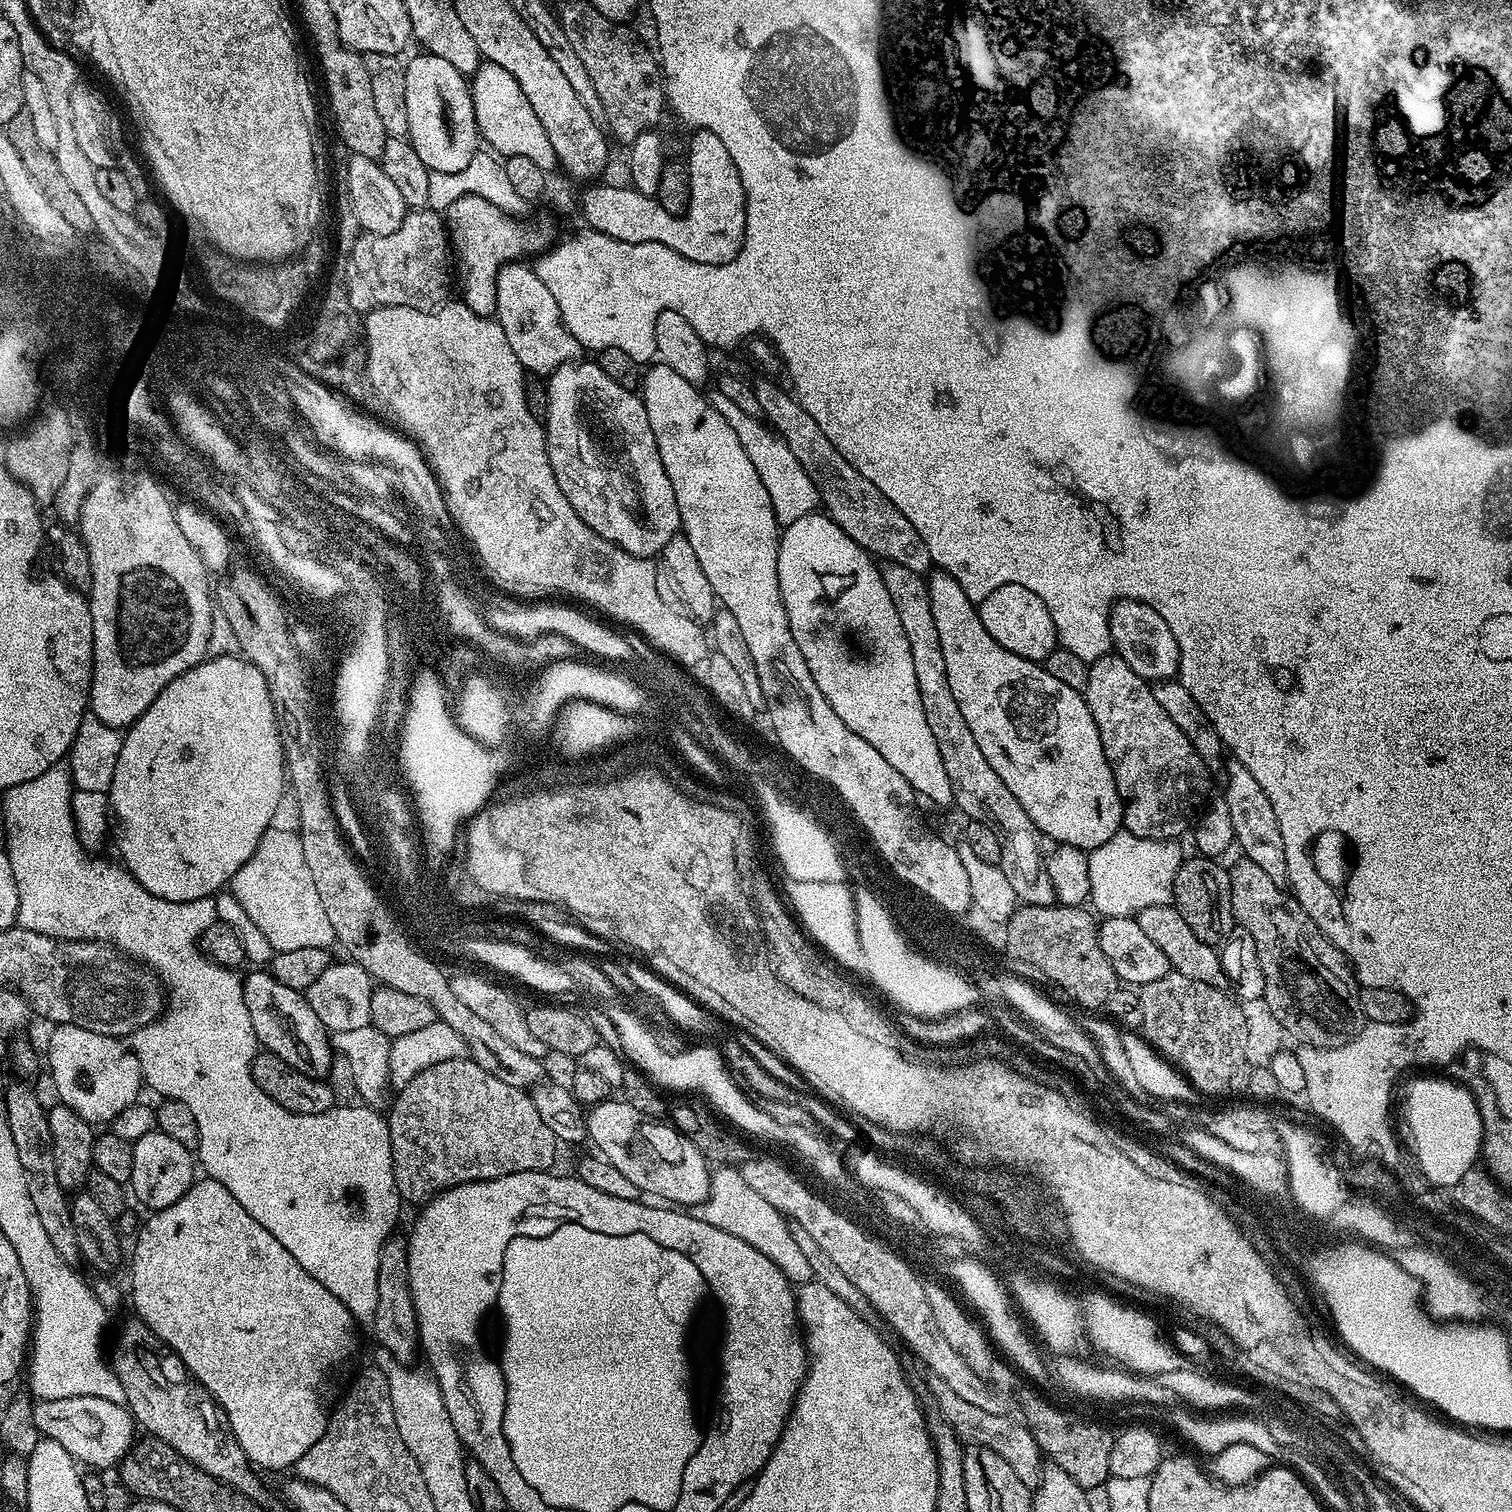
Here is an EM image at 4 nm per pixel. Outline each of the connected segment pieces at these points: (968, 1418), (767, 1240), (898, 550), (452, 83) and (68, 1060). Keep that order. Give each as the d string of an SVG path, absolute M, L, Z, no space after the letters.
M929 1375L927 1379L928 1388L932 1391L937 1406L940 1407L939 1415L951 1425L956 1435L960 1437L965 1445L994 1450L996 1454L1006 1458L1006 1462L1010 1462L1014 1474L1018 1474L1018 1478L1027 1488L1034 1490L1040 1485L1040 1479L1046 1467L1046 1460L1040 1451L1034 1434L1030 1434L1027 1424L1019 1419L1016 1419L1017 1421L1012 1420L1011 1415L989 1414L987 1410L981 1410L980 1407L966 1402L958 1394L954 1394L954 1390L950 1390L950 1386L946 1386L946 1382L942 1382L942 1378Z
M717 1167L712 1172L708 1196L701 1204L691 1205L690 1212L696 1219L706 1222L706 1226L726 1230L726 1234L734 1234L734 1238L742 1238L742 1242L754 1246L758 1254L766 1254L766 1258L782 1270L789 1284L799 1286L813 1279L810 1261L802 1254L801 1247L791 1234L791 1223L747 1184L739 1167Z
M770 380L755 381L753 390L763 419L780 436L802 466L803 472L814 482L821 505L834 523L842 526L842 530L873 557L890 564L906 566L906 570L919 574L927 573L933 567L933 562L930 550L926 550L926 542L922 542L922 534L914 530L912 523L872 482L854 470L854 466L850 466L848 459L833 446L800 401L786 388L784 390Z
M424 52L419 54L404 65L406 74L406 115L410 122L407 141L414 146L414 154L422 158L422 162L428 167L429 172L441 172L442 174L458 174L470 166L470 158L481 147L480 131L474 118L474 102L472 101L472 89L469 77L463 76L450 62L438 58L434 54Z
M58 1024L49 1035L46 1056L52 1084L60 1095L57 1096L59 1103L74 1110L89 1124L107 1125L126 1106L137 1103L139 1096L136 1095L142 1089L140 1063L123 1039L94 1034L94 1030L82 1030L82 1026Z

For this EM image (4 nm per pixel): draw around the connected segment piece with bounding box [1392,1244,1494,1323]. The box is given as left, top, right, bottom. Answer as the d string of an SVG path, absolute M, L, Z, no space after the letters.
M1418 1244L1405 1246L1393 1251L1393 1260L1398 1262L1402 1270L1406 1270L1421 1285L1424 1295L1424 1305L1433 1319L1441 1322L1477 1323L1485 1321L1494 1308L1482 1294L1479 1286L1467 1274L1447 1261L1439 1251L1418 1247Z

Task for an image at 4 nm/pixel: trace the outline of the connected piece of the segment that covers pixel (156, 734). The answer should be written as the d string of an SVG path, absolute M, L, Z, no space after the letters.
M239 655L205 658L186 670L186 674L174 678L174 682L165 686L162 694L158 694L158 698L150 702L145 712L123 733L123 737L118 766L114 766L114 782L107 791L110 816L114 821L110 832L114 840L116 836L116 848L120 851L119 859L123 867L127 868L147 892L158 898L166 898L166 902L194 902L198 898L215 897L231 881L232 875L252 857L264 831L273 827L275 820L272 819L280 808L280 799L284 792L286 796L283 744L280 741L270 690L262 670Z

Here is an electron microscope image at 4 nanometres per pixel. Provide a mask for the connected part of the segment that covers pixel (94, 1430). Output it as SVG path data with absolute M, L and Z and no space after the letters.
M75 1396L36 1400L31 1409L32 1421L41 1437L58 1442L77 1462L89 1464L87 1467L92 1470L115 1469L138 1436L138 1425L131 1411L124 1404L115 1404L106 1398Z

